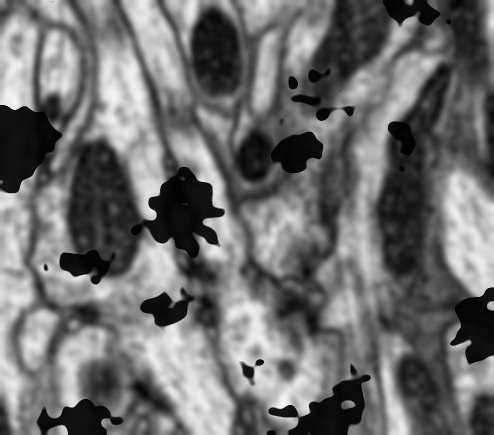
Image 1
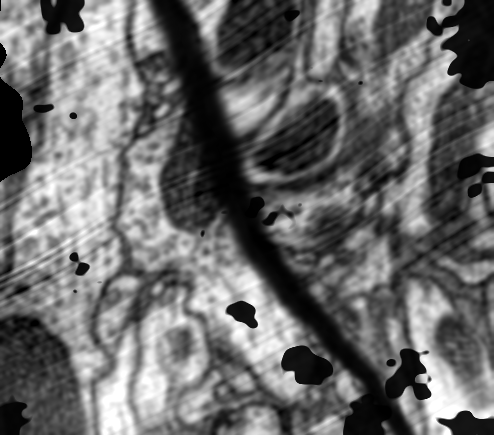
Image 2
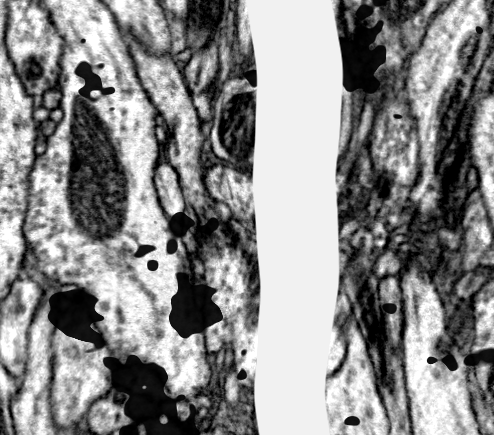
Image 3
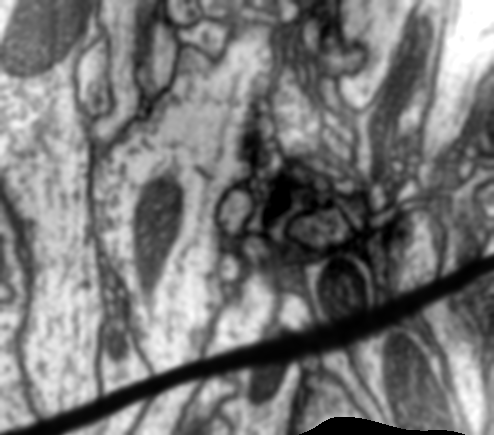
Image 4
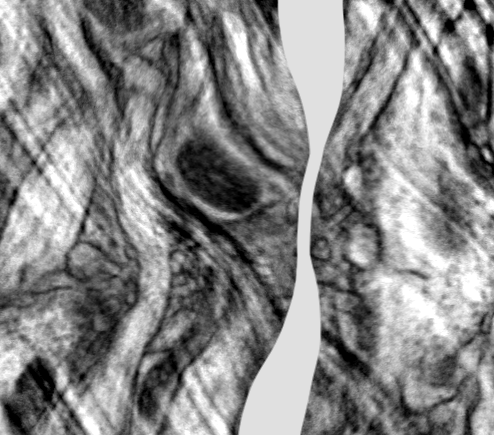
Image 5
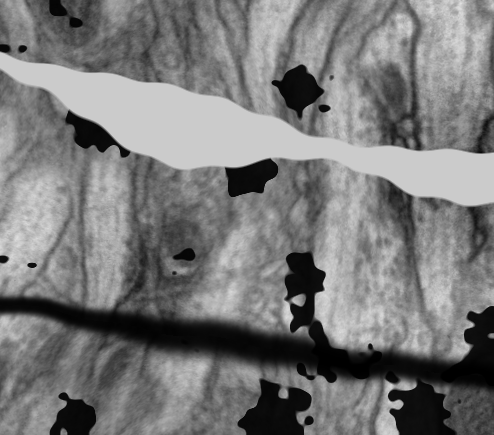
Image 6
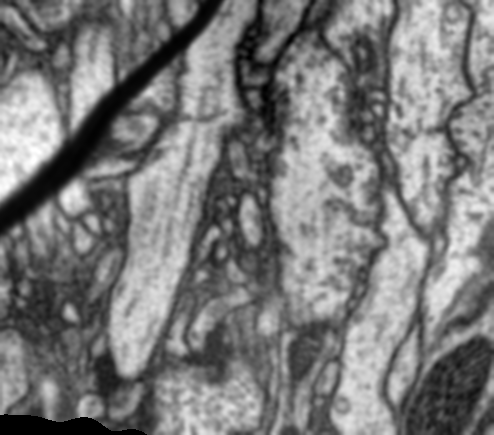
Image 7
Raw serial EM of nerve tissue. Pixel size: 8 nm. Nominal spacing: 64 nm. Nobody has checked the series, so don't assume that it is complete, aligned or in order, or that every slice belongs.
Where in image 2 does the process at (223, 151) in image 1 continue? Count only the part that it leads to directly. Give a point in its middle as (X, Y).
(238, 107)

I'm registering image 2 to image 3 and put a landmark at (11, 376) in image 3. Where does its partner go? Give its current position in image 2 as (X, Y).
(97, 351)

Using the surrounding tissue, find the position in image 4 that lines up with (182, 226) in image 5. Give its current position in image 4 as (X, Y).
(386, 235)

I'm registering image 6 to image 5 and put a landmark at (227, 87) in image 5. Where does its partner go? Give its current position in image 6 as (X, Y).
(212, 83)

